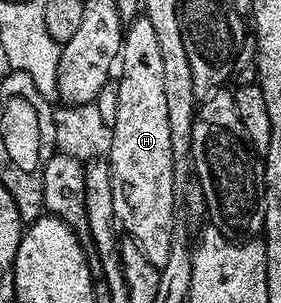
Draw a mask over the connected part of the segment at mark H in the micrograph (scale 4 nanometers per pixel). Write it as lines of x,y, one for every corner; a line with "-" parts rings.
140,16
128,23
123,34
119,55
119,112
115,112
112,131
121,142
111,140
107,153
110,176
113,178
114,216
120,229
126,230
128,237
151,260
151,264
163,267
171,253
171,242
175,231
173,224
173,162
171,148
171,129
168,128
167,101
164,92
163,57
159,39
149,17

